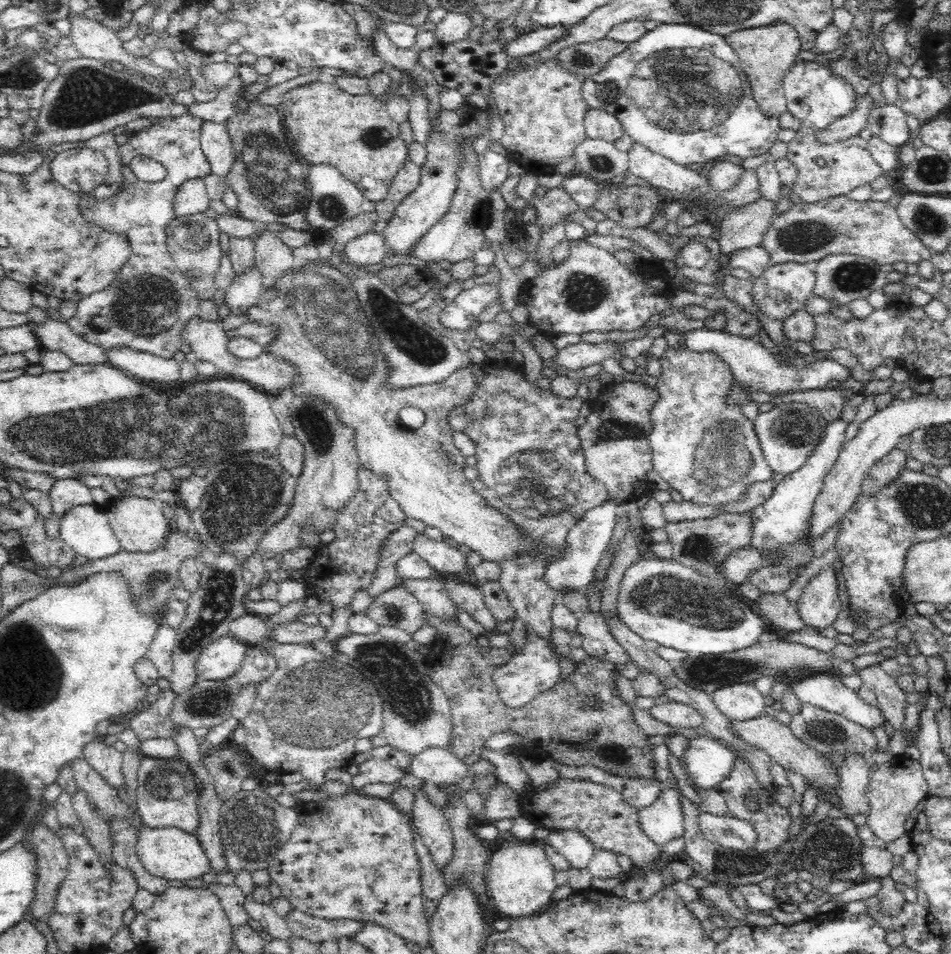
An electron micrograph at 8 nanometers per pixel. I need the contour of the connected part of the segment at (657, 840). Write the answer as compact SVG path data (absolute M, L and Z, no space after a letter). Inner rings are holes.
M668 788L650 806L638 811L640 829L658 846L684 835L681 796L679 788Z

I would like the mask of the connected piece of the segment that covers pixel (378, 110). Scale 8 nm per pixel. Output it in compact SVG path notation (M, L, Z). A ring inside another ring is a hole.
M312 82L291 89L284 94L279 107L283 116L283 124L292 149L298 148L299 156L304 156L308 162L330 162L338 166L338 171L362 191L364 198L376 203L376 213L380 221L387 223L394 217L396 208L417 186L421 166L408 160L406 142L400 138L399 125L388 115L386 106L382 105L371 94L352 95L340 89L338 84Z

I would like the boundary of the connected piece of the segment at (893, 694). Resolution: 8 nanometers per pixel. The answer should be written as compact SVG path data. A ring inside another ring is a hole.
M879 663L856 670L864 687L878 698L877 707L885 716L890 731L904 730L907 693L900 689L896 677L888 675Z

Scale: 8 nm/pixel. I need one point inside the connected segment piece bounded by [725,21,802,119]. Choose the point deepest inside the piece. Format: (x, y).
(767, 53)

